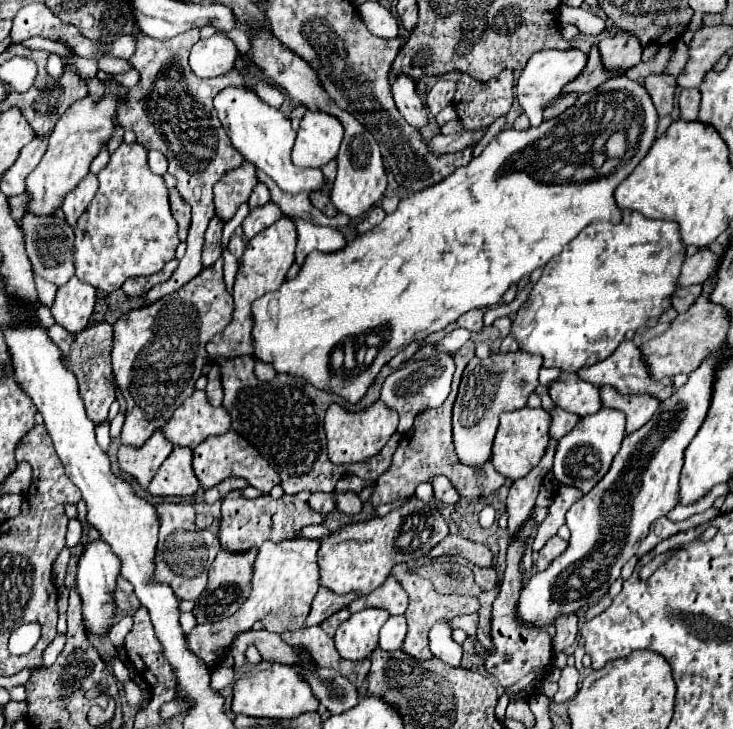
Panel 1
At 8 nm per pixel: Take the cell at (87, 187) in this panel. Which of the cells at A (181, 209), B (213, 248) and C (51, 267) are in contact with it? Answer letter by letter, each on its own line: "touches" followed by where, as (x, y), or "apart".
A: apart
B: apart
C: touches (67, 221)

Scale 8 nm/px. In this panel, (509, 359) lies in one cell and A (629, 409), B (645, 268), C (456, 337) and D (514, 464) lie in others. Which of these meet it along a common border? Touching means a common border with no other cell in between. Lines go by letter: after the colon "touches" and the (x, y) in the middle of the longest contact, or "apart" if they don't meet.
A: apart
B: touches (534, 353)
C: apart
D: touches (498, 425)

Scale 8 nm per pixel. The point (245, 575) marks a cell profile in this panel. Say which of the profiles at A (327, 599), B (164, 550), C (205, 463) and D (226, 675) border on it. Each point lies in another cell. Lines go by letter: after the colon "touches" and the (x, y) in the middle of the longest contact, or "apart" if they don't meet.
A: apart
B: touches (213, 561)
C: apart
D: apart

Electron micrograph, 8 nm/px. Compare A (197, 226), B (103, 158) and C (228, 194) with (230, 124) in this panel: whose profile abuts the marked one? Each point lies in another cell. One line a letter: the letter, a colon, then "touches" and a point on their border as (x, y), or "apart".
A: touches (221, 122)
B: apart
C: touches (250, 163)

